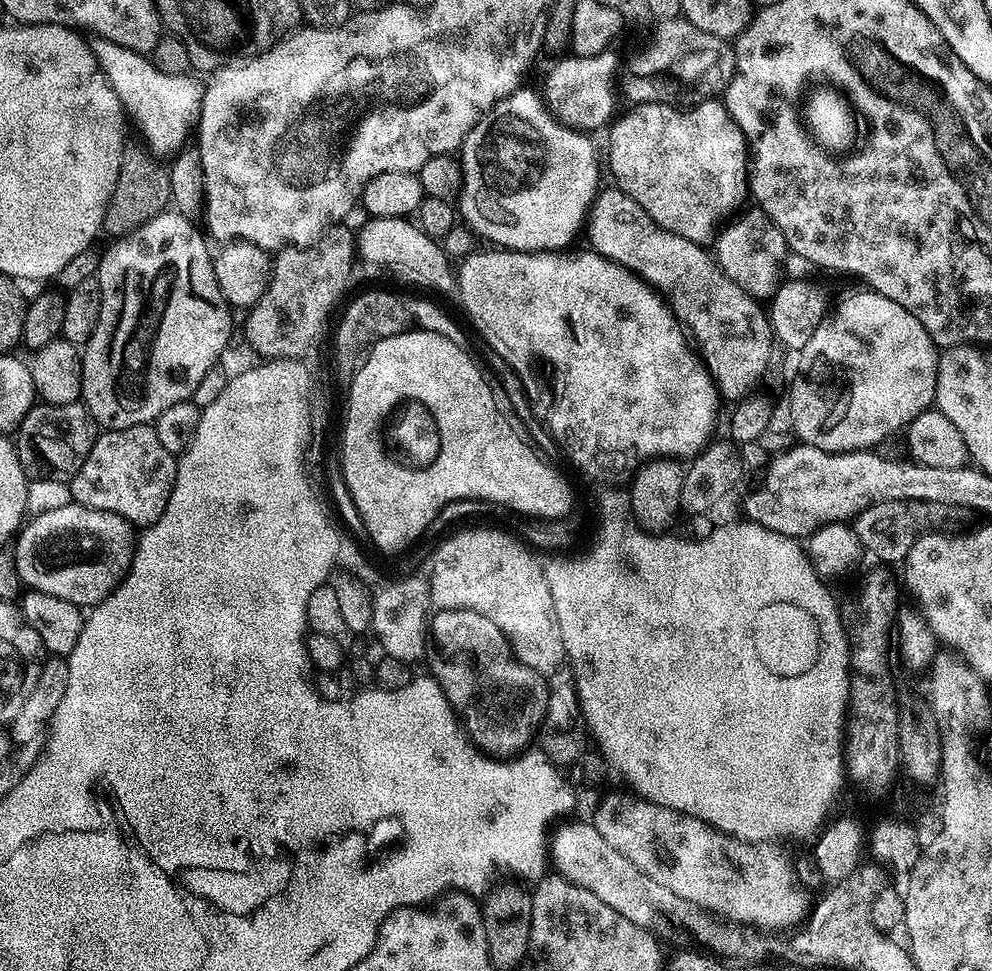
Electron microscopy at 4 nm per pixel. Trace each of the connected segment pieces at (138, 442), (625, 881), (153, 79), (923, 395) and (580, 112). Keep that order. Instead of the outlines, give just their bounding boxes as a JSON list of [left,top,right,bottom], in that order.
[[71,424,177,526],[550,822,674,929],[88,35,204,157],[788,290,938,452],[542,50,618,130]]

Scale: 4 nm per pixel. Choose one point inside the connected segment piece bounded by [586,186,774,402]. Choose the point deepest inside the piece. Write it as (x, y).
(735, 335)

